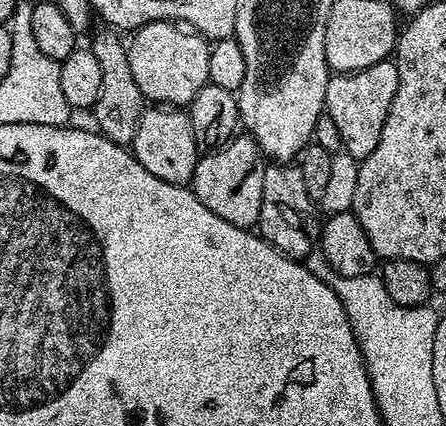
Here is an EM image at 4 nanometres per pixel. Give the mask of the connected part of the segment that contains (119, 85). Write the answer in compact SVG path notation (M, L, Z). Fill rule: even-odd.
M105 32L109 33L101 33L91 42L95 59L99 59L99 68L103 70L103 87L99 87L99 99L95 99L92 111L102 137L116 145L129 147L135 139L135 131L139 127L139 119L146 111L147 102L143 91L139 91L134 77L131 76L131 63L126 42L120 41L117 38L120 36L116 32Z

